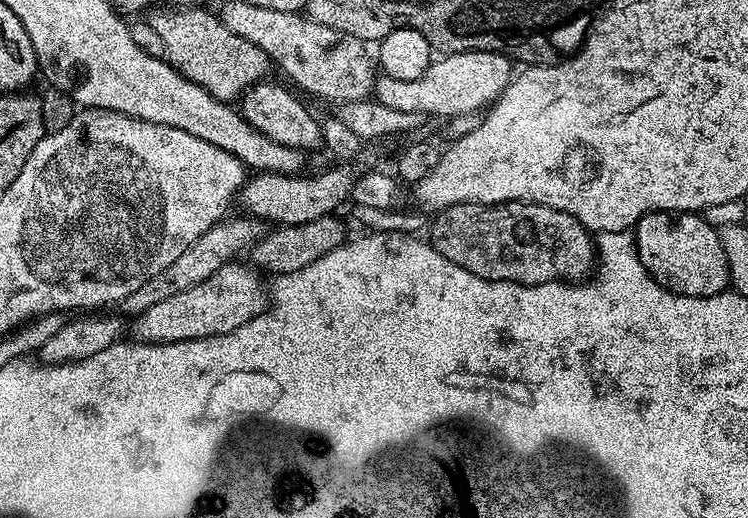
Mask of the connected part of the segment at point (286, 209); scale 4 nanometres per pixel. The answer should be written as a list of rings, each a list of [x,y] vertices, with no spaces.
[[[348,166],[328,168],[317,176],[297,174],[283,176],[277,172],[256,172],[245,179],[244,187],[240,189],[239,203],[244,203],[243,211],[247,215],[272,224],[288,225],[313,222],[316,218],[333,215],[344,203],[348,204],[352,188],[356,184],[357,173],[351,172]]]

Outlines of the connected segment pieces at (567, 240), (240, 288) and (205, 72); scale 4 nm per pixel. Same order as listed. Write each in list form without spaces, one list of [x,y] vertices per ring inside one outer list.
[[[513,202],[511,204],[455,204],[454,206],[445,208],[433,220],[436,221],[432,224],[432,237],[430,237],[432,247],[438,250],[438,254],[450,258],[450,262],[454,262],[458,266],[470,270],[470,274],[474,274],[483,280],[505,280],[506,282],[523,285],[549,284],[555,280],[561,282],[580,282],[585,278],[591,277],[598,264],[598,253],[596,251],[596,241],[593,233],[589,232],[587,228],[584,228],[578,222],[578,218],[574,218],[562,210],[554,210],[545,204],[529,204],[527,202]]]
[[[233,262],[222,266],[222,270],[214,270],[210,278],[198,282],[198,286],[190,286],[190,290],[182,290],[179,294],[173,294],[170,298],[165,298],[163,302],[158,302],[150,306],[150,310],[139,313],[136,320],[130,324],[132,332],[137,341],[146,344],[169,344],[170,342],[180,342],[182,340],[197,340],[206,336],[225,336],[250,322],[255,316],[262,315],[270,307],[270,292],[266,287],[265,277],[251,263]]]
[[[156,6],[147,13],[146,19],[150,26],[154,26],[154,30],[158,30],[158,35],[162,38],[163,59],[167,60],[172,68],[178,70],[187,80],[202,86],[202,90],[206,90],[214,98],[229,102],[239,101],[247,88],[259,84],[269,75],[268,55],[258,46],[254,46],[254,42],[246,42],[246,38],[234,34],[234,30],[230,30],[230,26],[222,23],[215,11],[207,12],[204,8],[158,8]]]

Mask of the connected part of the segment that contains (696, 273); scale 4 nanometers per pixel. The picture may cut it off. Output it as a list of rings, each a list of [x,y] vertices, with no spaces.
[[[651,212],[636,224],[634,235],[636,249],[642,266],[663,288],[669,288],[680,296],[719,296],[729,287],[728,263],[722,250],[719,231],[704,221],[703,215],[695,212]]]

